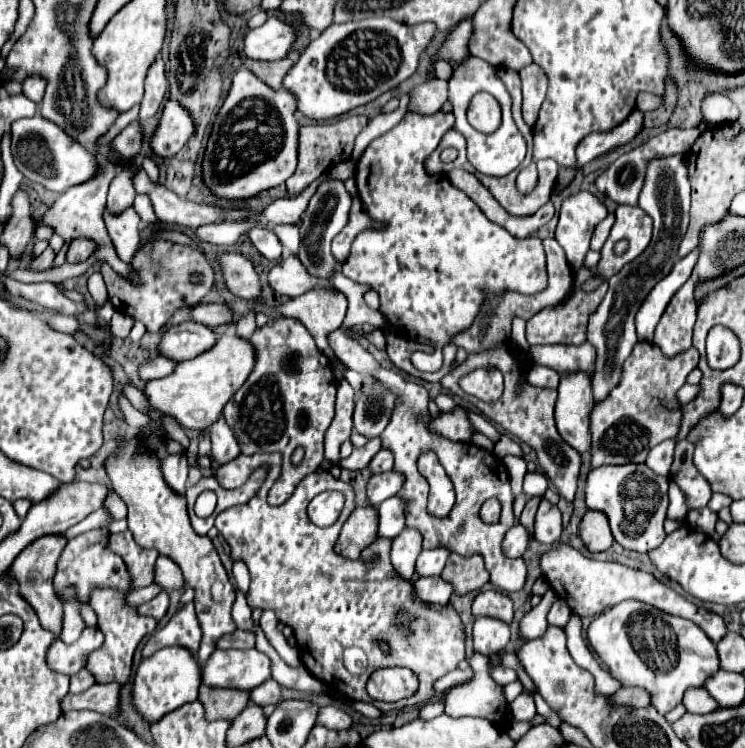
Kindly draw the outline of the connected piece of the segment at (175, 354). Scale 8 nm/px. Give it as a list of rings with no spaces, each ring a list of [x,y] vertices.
[[[182,308],[173,316],[182,316],[182,323],[164,333],[160,343],[162,355],[180,363],[212,349],[218,333],[202,323],[196,323],[191,317],[191,308]]]

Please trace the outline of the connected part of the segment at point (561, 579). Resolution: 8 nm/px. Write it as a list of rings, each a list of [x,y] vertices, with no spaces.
[[[556,541],[552,545],[552,549],[548,549],[546,553],[540,555],[540,569],[557,596],[568,601],[572,613],[576,613],[580,617],[596,617],[620,601],[640,599],[664,613],[694,621],[710,637],[712,643],[718,643],[722,639],[722,635],[726,633],[724,619],[718,613],[696,607],[692,601],[678,595],[672,587],[658,581],[652,573],[632,569],[632,567],[616,563],[616,561],[596,561],[592,557],[582,555],[578,549],[574,549],[572,545],[564,543],[564,541]]]

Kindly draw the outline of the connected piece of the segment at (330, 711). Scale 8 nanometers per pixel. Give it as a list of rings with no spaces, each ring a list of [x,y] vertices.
[[[322,707],[318,717],[316,717],[316,725],[324,725],[326,729],[350,729],[352,719],[348,713],[336,709],[336,707]]]

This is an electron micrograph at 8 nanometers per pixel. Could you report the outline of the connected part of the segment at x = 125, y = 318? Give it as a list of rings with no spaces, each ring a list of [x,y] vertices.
[[[116,311],[109,322],[110,332],[118,339],[126,339],[133,327],[134,321],[129,315]]]

